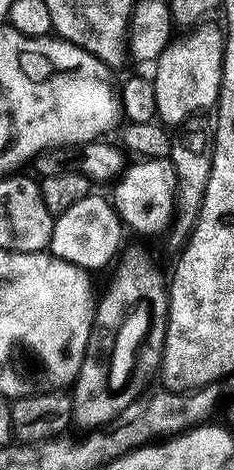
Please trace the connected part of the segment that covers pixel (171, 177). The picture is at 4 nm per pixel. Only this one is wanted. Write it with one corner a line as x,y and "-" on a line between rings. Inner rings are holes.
147,157
138,163
127,165
124,173
113,187
112,205
118,211
119,218
127,227
139,230
142,234
158,234
166,230
176,218
178,201
178,177
174,165
167,158

